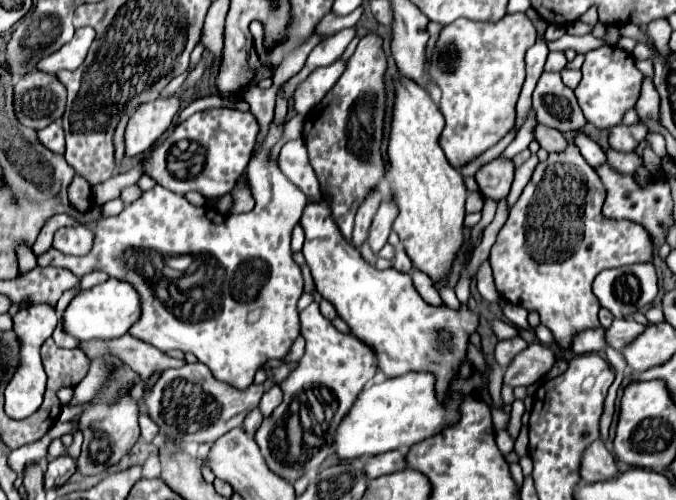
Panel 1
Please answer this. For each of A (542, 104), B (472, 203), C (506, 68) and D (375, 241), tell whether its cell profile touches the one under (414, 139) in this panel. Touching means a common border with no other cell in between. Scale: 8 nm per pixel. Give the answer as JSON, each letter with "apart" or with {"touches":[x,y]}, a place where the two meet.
{"A":"apart","B":{"touches":[464,204]},"C":{"touches":[440,144]},"D":{"touches":[397,211]}}

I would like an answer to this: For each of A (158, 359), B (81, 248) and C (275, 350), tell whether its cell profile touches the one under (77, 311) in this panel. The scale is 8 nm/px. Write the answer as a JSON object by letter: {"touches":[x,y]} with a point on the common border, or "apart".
{"A":{"touches":[104,339]},"B":"apart","C":{"touches":[137,296]}}

